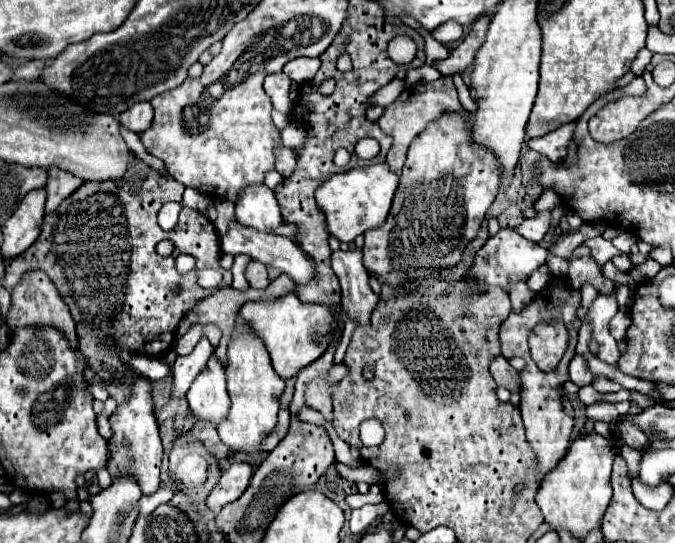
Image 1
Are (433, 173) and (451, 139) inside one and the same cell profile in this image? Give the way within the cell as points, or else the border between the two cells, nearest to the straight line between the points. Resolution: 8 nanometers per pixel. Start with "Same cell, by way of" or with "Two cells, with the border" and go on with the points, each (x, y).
Same cell, by way of (432, 155)

